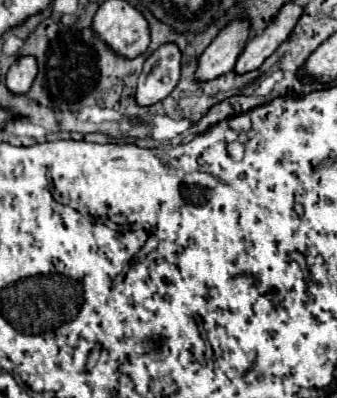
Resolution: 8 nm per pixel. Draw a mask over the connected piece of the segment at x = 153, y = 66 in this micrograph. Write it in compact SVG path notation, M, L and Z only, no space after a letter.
M167 43L165 47L159 47L143 65L143 73L139 75L139 83L137 83L137 93L135 93L135 101L139 107L149 107L161 99L165 99L177 85L179 81L179 71L181 71L181 51L177 47L173 47L171 43Z

